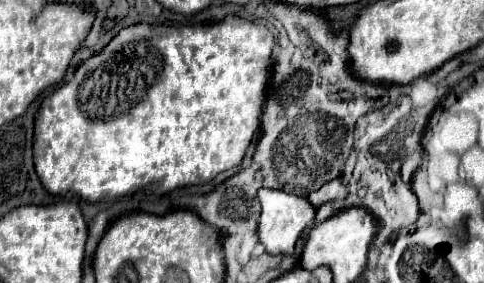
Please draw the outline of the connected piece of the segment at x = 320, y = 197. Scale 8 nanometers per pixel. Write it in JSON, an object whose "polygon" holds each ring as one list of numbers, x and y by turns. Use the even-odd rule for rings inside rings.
{"polygon":[[333,179,333,181,325,183,321,189,311,191,307,195,307,199,311,201,311,205,315,209,321,207,323,203,329,203,329,201,335,201,335,199,345,199,345,197,347,197,347,187,341,183,341,179]]}

